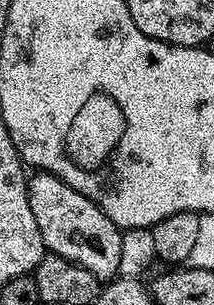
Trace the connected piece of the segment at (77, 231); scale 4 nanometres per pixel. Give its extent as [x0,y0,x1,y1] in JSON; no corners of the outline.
[27,171,122,279]

